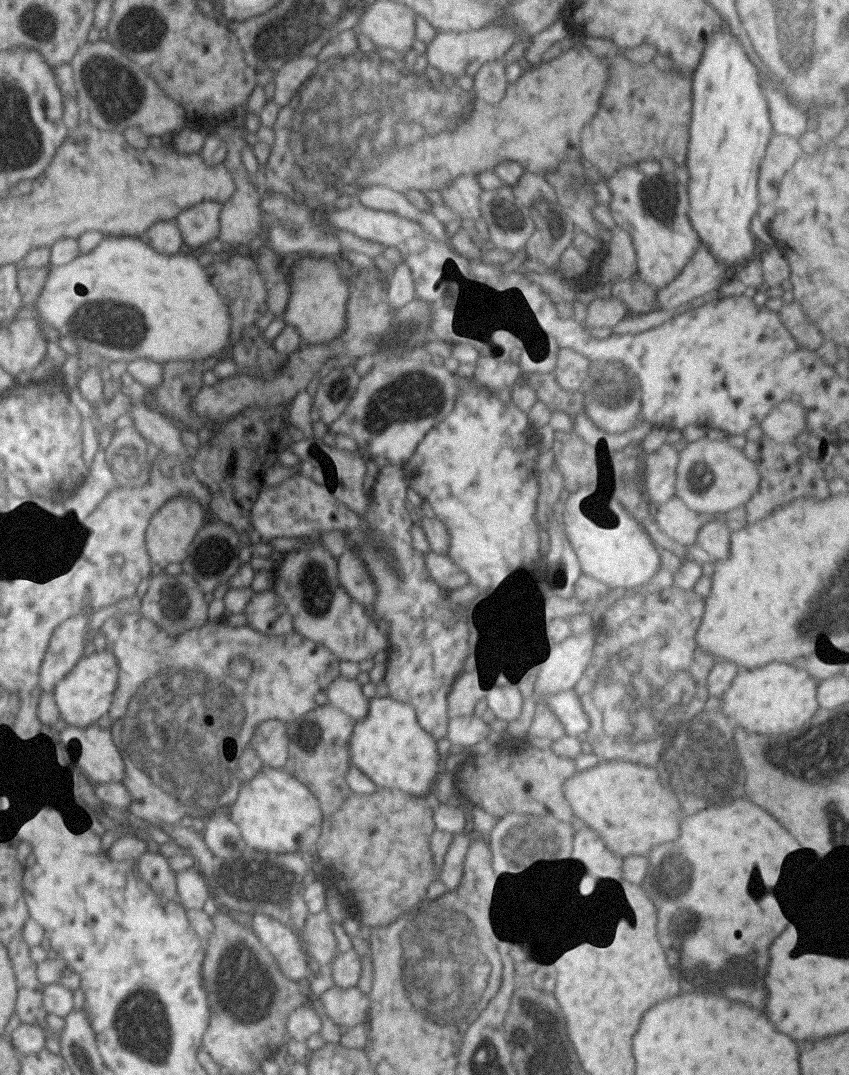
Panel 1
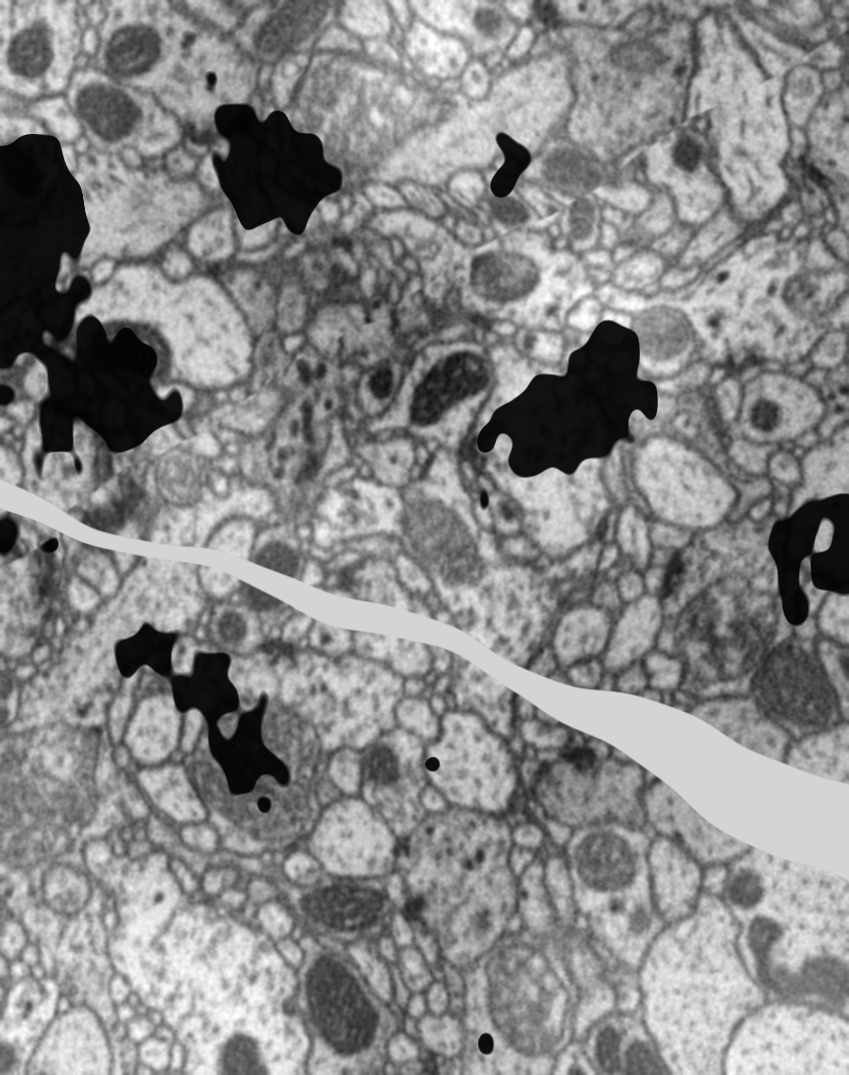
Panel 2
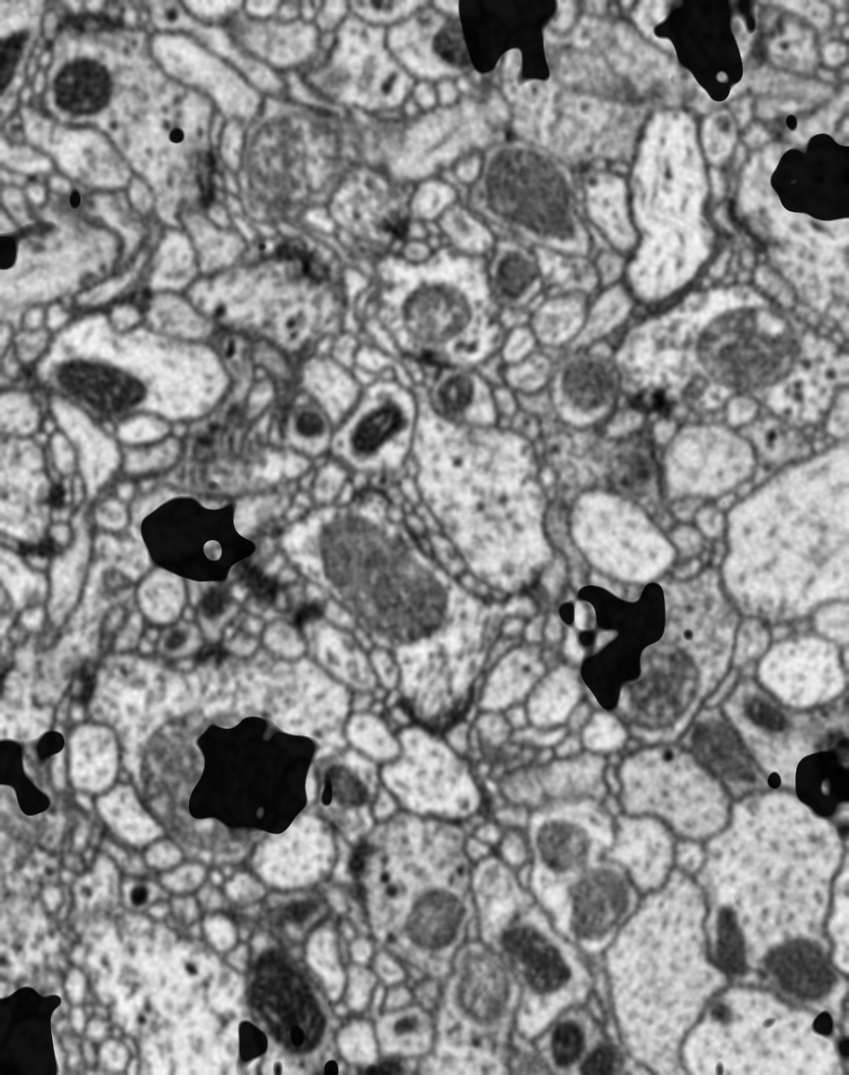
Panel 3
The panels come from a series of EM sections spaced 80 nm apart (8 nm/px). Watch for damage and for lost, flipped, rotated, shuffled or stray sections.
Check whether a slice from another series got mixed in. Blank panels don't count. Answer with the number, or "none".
none

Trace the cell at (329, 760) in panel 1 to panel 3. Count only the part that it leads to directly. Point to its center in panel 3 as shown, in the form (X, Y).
(347, 784)

